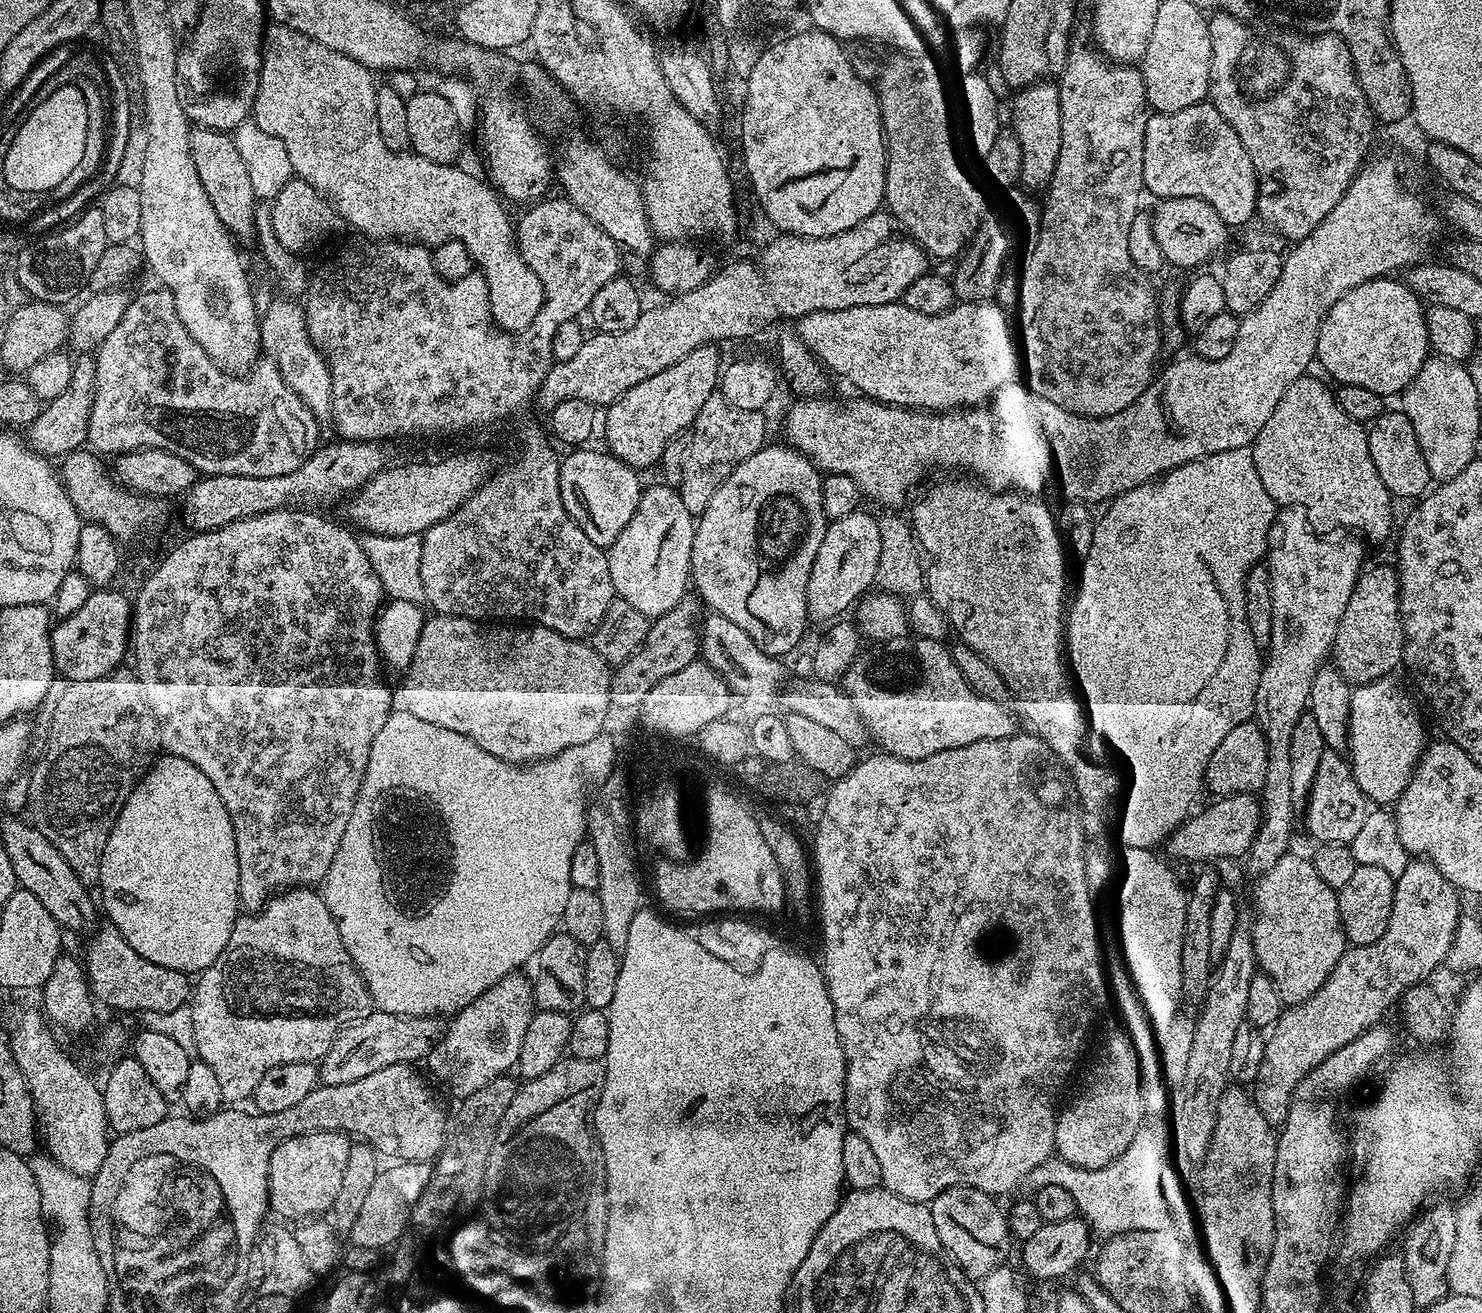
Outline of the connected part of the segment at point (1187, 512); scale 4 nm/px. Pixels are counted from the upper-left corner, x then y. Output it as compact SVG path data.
M1247 447L1222 450L1218 454L1184 464L1167 476L1124 493L1111 501L1109 508L1112 509L1108 513L1105 511L1100 518L1102 535L1099 549L1095 557L1083 561L1080 585L1077 588L1075 585L1066 612L1066 659L1079 699L1086 705L1086 744L1091 755L1100 762L1117 756L1128 767L1128 789L1124 792L1124 813L1120 816L1119 835L1126 841L1128 848L1155 849L1156 844L1163 845L1193 811L1192 803L1200 788L1202 792L1205 787L1210 758L1214 758L1214 752L1218 746L1222 746L1222 738L1226 738L1234 726L1253 719L1252 711L1255 708L1257 711L1258 697L1262 692L1262 660L1260 664L1260 648L1256 645L1259 644L1258 637L1252 633L1252 623L1248 620L1249 573L1263 561L1260 559L1264 551L1265 556L1269 551L1268 531L1276 520L1278 505L1260 477L1253 449Z

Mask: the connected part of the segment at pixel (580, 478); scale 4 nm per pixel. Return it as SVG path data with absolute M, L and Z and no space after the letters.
M580 446L560 462L558 486L562 494L562 506L566 506L566 514L578 527L594 542L594 546L609 549L612 543L626 530L626 522L634 516L638 508L642 483L638 477L637 469L631 468L611 452L591 452L591 447Z

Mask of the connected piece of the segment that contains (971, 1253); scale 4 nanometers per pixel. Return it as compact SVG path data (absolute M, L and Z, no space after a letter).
M961 1187L948 1188L930 1202L934 1230L938 1230L945 1253L976 1282L1007 1261L1004 1259L1008 1256L1010 1245L1008 1218L996 1204L999 1203L982 1190Z

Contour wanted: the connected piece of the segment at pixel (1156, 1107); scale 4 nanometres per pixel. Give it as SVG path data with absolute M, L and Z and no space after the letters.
M1141 1067L1138 1118L1134 1135L1126 1150L1110 1166L1099 1167L1094 1171L1074 1167L1059 1158L1050 1158L1031 1171L1027 1183L1032 1184L1031 1187L1035 1189L1046 1185L1061 1186L1071 1196L1077 1213L1089 1229L1093 1233L1102 1234L1103 1237L1142 1230L1165 1231L1172 1214L1166 1206L1161 1186L1162 1172L1168 1167L1172 1152L1170 1122L1166 1112L1164 1116L1164 1102L1169 1098L1169 1093L1163 1085L1161 1067Z

